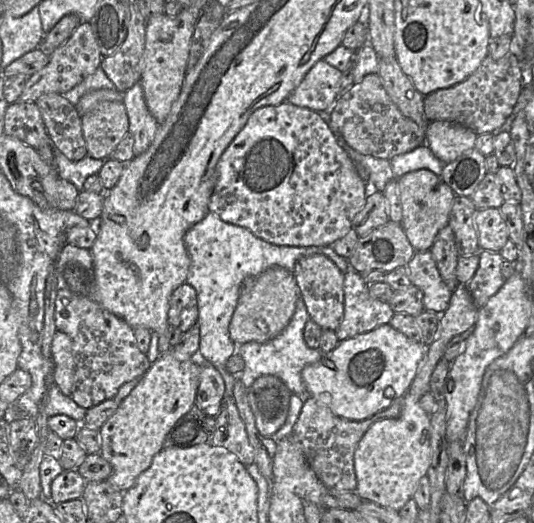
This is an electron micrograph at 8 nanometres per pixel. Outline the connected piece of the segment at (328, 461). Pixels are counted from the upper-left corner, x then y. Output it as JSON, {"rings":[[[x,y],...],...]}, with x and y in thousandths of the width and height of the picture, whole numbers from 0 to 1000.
{"rings":[[[571,753],[547,830],[562,847],[579,891],[610,933],[663,941],[669,929],[663,864],[674,839],[699,809],[697,797],[676,805],[633,797],[610,774]]]}

